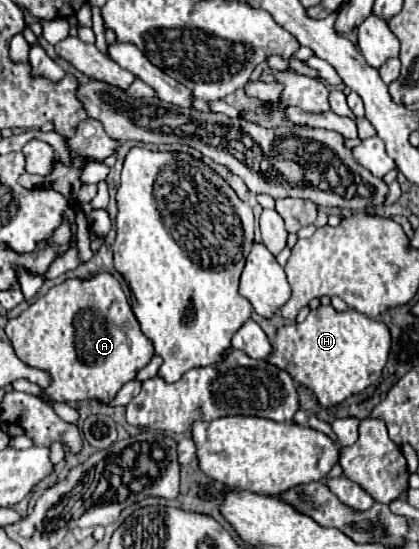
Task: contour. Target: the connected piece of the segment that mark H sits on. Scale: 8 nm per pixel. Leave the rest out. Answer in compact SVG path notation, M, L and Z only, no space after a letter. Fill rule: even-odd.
M320 306L302 324L296 322L278 328L272 346L274 350L266 362L288 372L296 384L312 390L322 408L332 408L380 378L388 360L390 334L384 322L372 320L356 310L340 314L332 306Z

